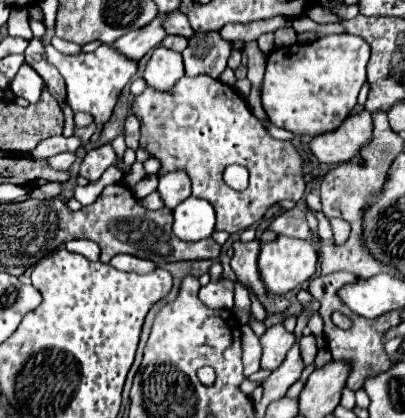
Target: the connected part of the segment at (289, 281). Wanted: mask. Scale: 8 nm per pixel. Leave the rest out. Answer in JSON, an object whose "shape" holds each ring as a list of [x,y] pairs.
{"shape":[[[278,236],[276,240],[264,244],[260,250],[260,256],[258,256],[260,280],[264,282],[268,294],[282,296],[282,294],[298,288],[300,284],[308,282],[312,278],[312,274],[316,272],[316,262],[318,262],[318,256],[316,256],[316,250],[310,240],[296,240],[296,238],[288,238],[288,236]]]}

